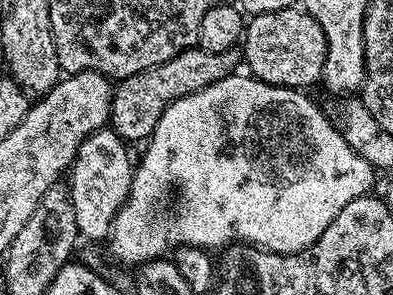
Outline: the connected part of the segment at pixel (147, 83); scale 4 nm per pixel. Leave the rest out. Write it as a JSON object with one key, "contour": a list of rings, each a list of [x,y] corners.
{"contour":[[[194,46],[177,57],[171,58],[151,69],[143,69],[139,74],[127,76],[114,87],[113,100],[110,102],[108,123],[114,132],[126,142],[146,139],[161,116],[166,115],[177,101],[191,98],[199,90],[219,82],[234,71],[233,68],[243,60],[240,47],[233,47],[229,52],[211,53],[200,46]]]}

